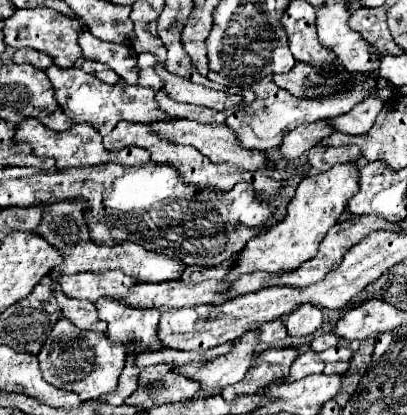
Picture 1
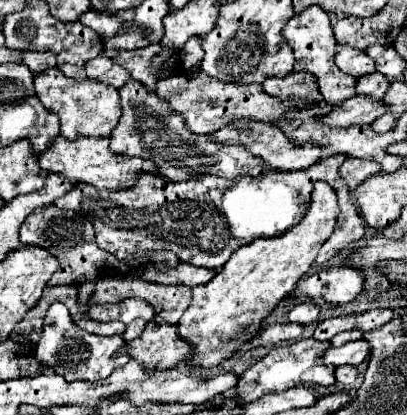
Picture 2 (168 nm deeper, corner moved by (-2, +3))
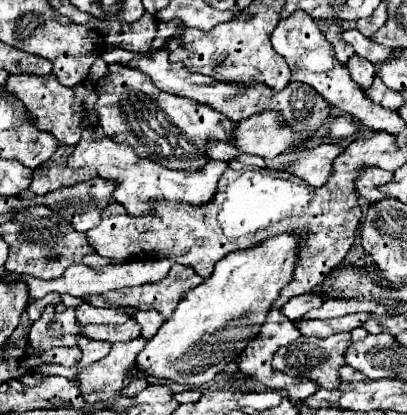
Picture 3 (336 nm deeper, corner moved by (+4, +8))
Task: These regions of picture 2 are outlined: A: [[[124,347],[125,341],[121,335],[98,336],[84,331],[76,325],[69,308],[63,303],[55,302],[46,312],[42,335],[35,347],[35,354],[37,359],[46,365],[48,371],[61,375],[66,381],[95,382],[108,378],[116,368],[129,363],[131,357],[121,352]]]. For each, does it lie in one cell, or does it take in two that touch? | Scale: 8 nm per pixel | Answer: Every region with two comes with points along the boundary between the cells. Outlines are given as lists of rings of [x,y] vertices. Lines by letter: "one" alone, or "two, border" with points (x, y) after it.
A: one

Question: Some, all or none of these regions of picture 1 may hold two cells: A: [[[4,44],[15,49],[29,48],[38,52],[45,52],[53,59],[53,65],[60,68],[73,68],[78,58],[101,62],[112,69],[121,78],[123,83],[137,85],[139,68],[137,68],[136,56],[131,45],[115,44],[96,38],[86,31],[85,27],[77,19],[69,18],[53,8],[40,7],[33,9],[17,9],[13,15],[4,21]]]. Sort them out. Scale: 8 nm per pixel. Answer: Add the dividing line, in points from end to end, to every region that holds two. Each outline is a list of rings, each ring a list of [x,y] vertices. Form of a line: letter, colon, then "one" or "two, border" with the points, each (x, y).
A: two, border (85, 31), (82, 31), (77, 38), (83, 56)

